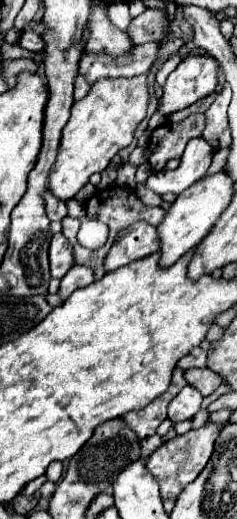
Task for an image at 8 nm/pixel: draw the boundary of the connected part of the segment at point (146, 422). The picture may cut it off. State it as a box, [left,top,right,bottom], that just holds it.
[123,368,187,440]

